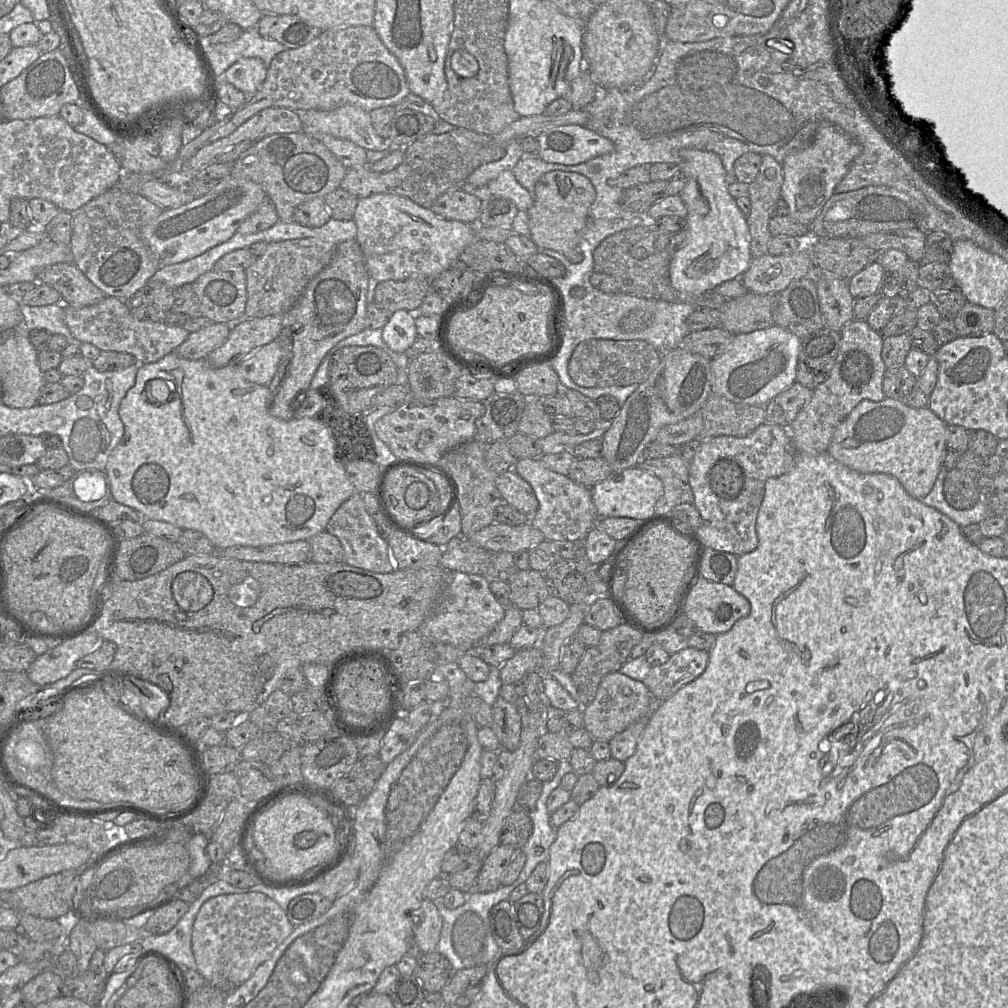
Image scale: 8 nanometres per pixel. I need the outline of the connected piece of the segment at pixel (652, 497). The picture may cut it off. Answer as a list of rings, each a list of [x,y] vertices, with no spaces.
[[[639,466],[612,472],[608,478],[590,488],[598,518],[628,517],[636,520],[642,520],[655,514],[656,502],[663,495],[663,491],[662,481]]]

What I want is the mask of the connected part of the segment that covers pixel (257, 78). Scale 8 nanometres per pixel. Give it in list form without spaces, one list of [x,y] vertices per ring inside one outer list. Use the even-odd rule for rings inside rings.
[[[243,58],[232,64],[223,74],[226,82],[232,84],[246,96],[253,96],[262,86],[267,68],[258,58]]]

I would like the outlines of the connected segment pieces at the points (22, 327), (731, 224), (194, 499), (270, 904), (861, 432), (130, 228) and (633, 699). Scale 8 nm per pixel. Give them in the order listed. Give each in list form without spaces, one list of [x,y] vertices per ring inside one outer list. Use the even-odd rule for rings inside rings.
[[[59,303],[47,306],[28,306],[21,304],[20,311],[23,316],[22,322],[7,334],[21,334],[28,337],[32,330],[45,330],[51,336],[63,335],[68,343],[78,342],[74,339],[65,323],[65,305]]]
[[[683,149],[680,151],[680,170],[687,177],[687,183],[679,194],[687,207],[685,229],[687,238],[685,245],[672,254],[670,260],[670,281],[681,293],[700,294],[713,290],[718,285],[741,278],[751,263],[750,233],[747,217],[736,204],[736,200],[728,191],[729,180],[720,157],[710,151],[699,149]]]
[[[176,352],[165,355],[160,360],[140,364],[135,384],[127,391],[119,405],[119,416],[124,425],[121,441],[109,455],[105,473],[110,482],[112,499],[138,511],[143,519],[161,520],[180,527],[182,530],[193,529],[202,532],[214,545],[216,550],[224,550],[231,546],[268,546],[298,540],[309,540],[314,535],[326,530],[328,521],[339,506],[356,493],[338,458],[335,457],[335,443],[325,422],[319,417],[281,420],[269,412],[271,397],[270,385],[260,385],[249,381],[238,364],[221,368],[212,367],[206,358],[186,359]],[[152,379],[165,379],[173,389],[172,397],[165,402],[151,401],[151,393],[146,392],[146,385]]]
[[[261,892],[212,897],[201,906],[193,924],[191,947],[197,971],[206,983],[231,993],[253,975],[294,928],[286,911]]]
[[[885,397],[879,402],[859,402],[836,429],[827,453],[856,472],[894,476],[910,496],[921,500],[931,492],[944,466],[946,450],[947,424],[929,407],[912,408]]]
[[[111,188],[72,212],[70,248],[73,264],[106,297],[127,300],[140,290],[160,268],[142,238],[142,228],[157,218],[164,208],[147,198],[119,188]]]
[[[611,672],[601,680],[595,698],[587,706],[581,706],[583,726],[591,735],[593,741],[610,742],[618,733],[627,729],[641,717],[651,717],[657,705],[663,701],[656,701],[643,682],[634,680],[620,672]]]

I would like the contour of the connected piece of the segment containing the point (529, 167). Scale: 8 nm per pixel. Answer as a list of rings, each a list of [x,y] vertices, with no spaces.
[[[524,151],[512,172],[517,181],[533,196],[536,182],[545,173],[550,171],[566,171],[583,174],[583,171],[588,166],[590,166],[590,160],[576,165],[549,163],[544,161],[537,153]]]

